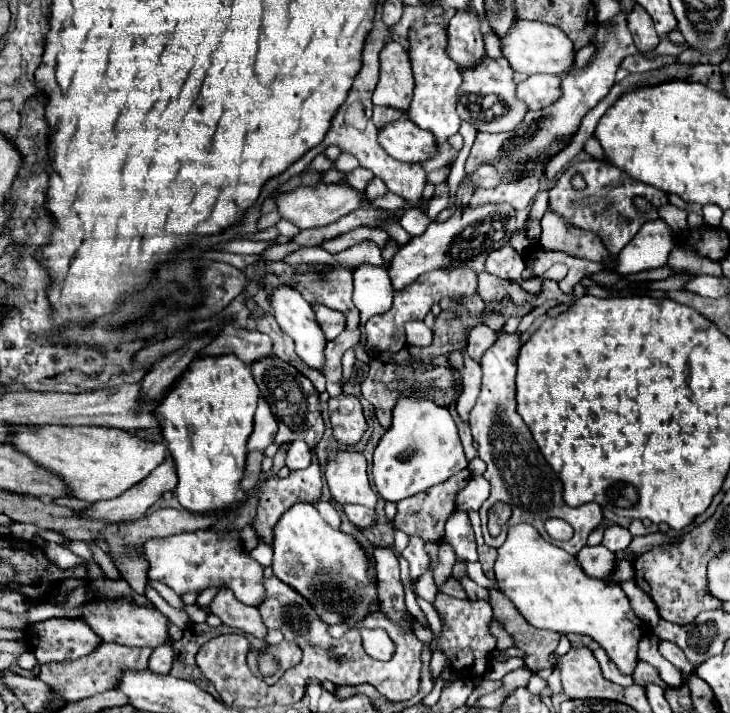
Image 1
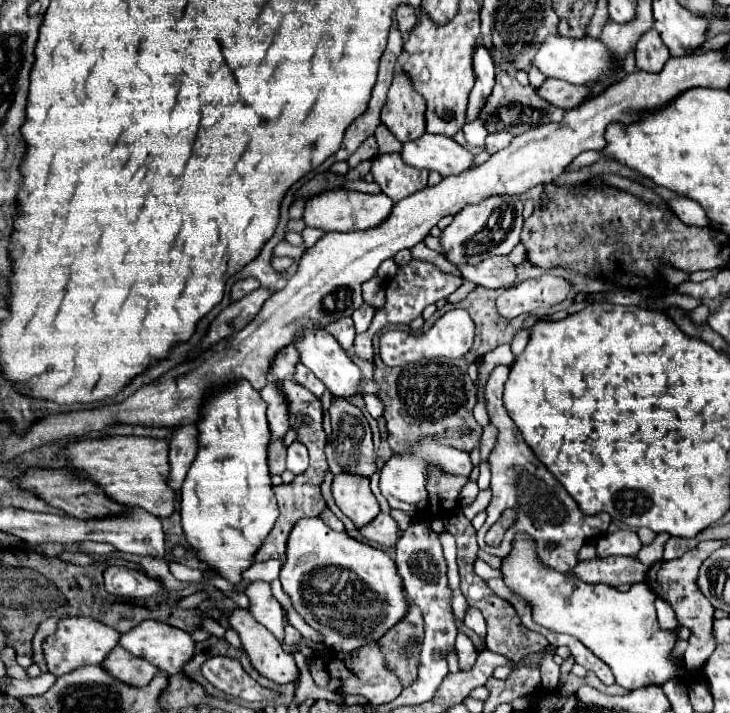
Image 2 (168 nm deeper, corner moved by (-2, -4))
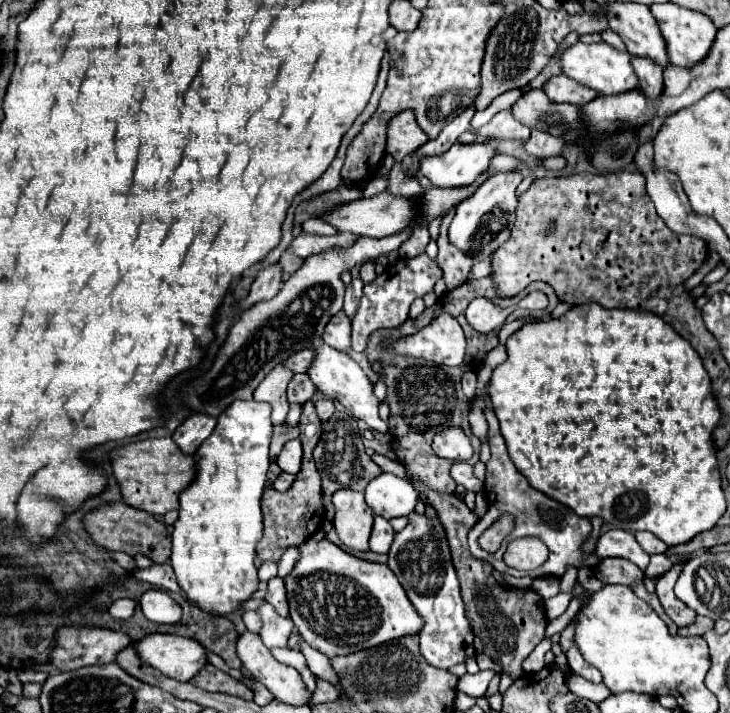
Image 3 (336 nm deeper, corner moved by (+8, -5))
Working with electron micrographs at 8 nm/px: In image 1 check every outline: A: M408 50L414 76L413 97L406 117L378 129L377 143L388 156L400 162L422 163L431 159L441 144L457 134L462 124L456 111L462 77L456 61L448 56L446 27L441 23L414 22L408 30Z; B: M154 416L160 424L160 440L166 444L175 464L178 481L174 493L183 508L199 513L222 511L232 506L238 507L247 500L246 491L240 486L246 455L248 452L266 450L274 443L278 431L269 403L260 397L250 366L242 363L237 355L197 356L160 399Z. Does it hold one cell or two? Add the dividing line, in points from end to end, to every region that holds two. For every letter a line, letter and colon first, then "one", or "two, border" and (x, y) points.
A: two, border (406, 117), (419, 127), (427, 129), (438, 146)
B: two, border (260, 397), (254, 411), (252, 429), (246, 440), (245, 449), (247, 452)

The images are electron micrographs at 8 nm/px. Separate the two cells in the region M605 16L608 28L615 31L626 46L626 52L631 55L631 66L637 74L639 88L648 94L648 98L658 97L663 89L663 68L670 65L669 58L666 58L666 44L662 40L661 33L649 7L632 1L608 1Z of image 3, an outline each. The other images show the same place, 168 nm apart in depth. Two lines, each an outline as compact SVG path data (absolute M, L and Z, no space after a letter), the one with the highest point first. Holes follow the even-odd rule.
M608 1L605 16L608 28L615 31L631 56L650 57L661 67L670 65L666 44L649 7L632 1Z
M631 56L633 71L637 74L639 88L648 94L648 98L658 97L663 89L663 67L650 57Z

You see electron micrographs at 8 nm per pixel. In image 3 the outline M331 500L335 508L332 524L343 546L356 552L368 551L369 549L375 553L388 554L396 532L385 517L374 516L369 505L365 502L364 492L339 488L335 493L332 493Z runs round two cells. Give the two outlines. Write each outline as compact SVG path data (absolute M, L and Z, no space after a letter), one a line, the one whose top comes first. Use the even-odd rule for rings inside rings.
M339 488L331 500L335 508L332 524L343 546L356 552L368 551L374 513L365 502L364 492Z
M379 515L374 516L368 549L375 553L388 554L395 535L396 532L389 523L389 520L385 519L385 517L380 517Z

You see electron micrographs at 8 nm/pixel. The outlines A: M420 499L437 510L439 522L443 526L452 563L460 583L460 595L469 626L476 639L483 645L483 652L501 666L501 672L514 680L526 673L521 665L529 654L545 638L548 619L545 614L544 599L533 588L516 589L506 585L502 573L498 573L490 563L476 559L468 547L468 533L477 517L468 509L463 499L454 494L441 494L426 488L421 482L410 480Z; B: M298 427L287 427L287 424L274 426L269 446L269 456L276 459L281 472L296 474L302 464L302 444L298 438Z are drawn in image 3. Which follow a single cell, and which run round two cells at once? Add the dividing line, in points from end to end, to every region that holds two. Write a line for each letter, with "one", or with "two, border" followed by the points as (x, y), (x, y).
A: one
B: two, border (297, 438), (291, 438), (281, 448), (277, 457)

